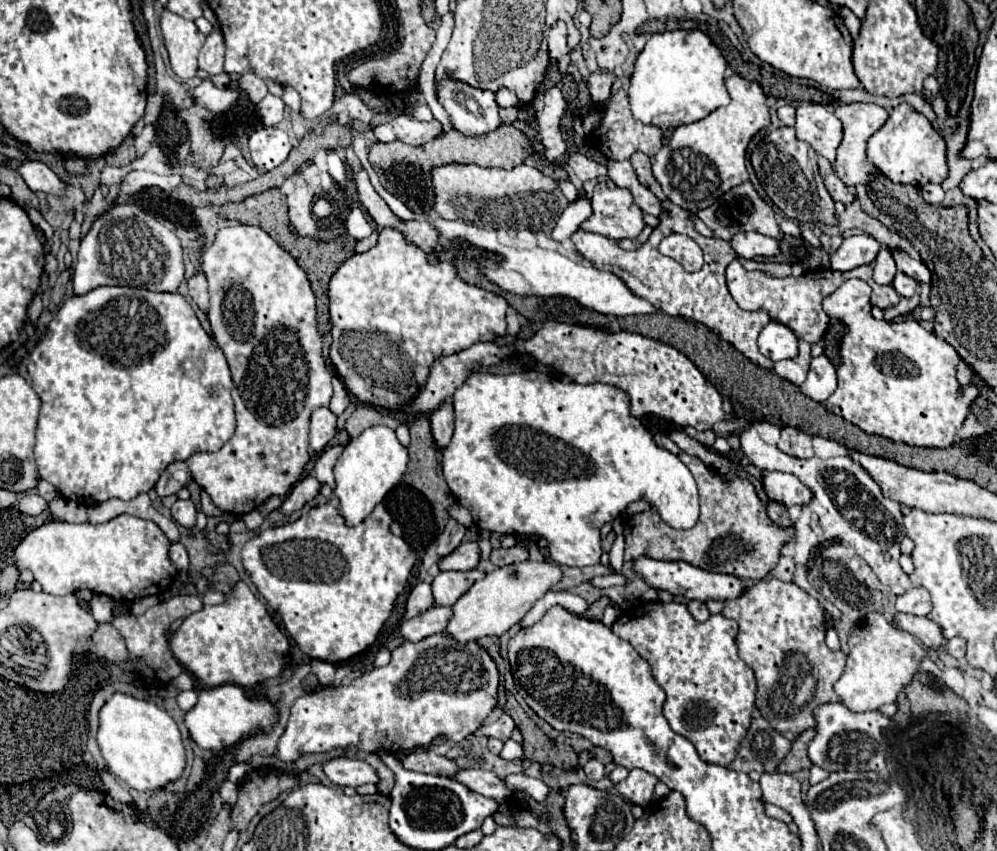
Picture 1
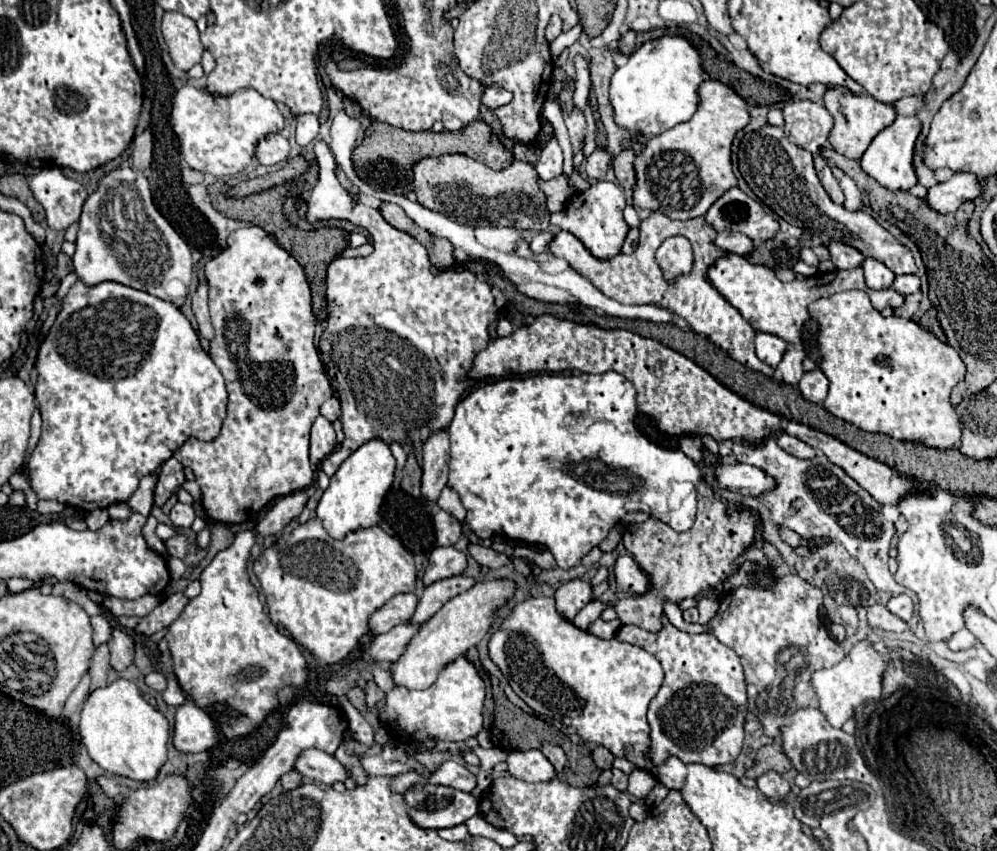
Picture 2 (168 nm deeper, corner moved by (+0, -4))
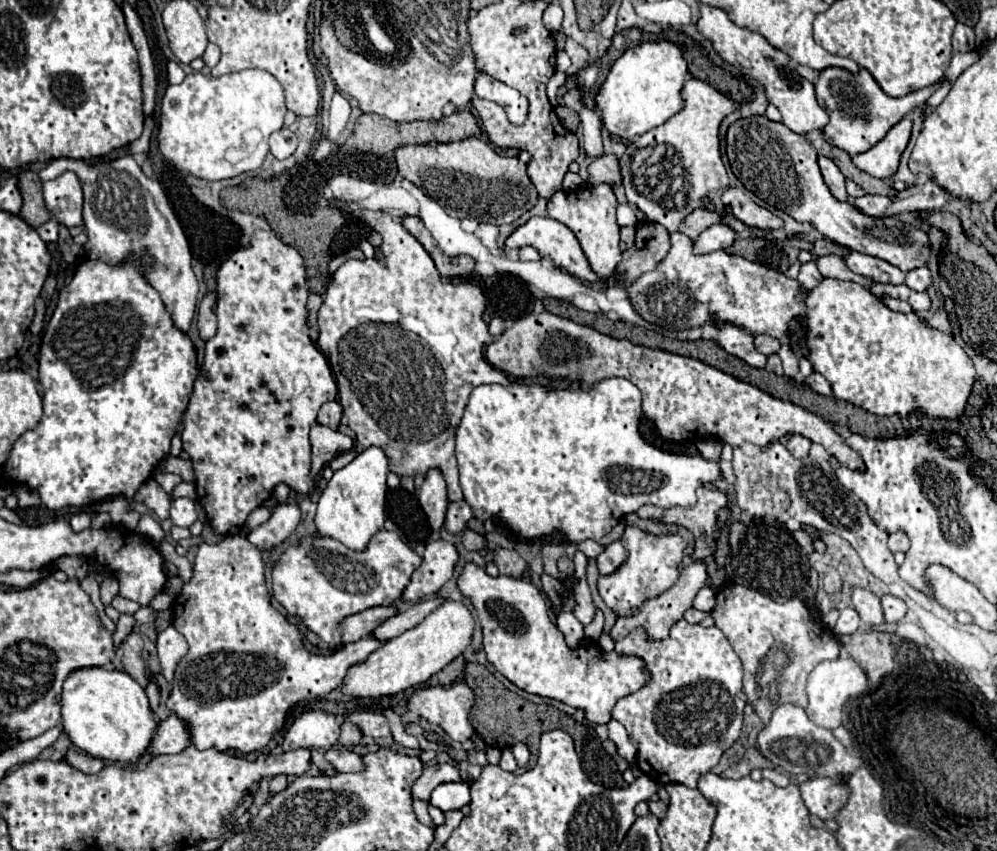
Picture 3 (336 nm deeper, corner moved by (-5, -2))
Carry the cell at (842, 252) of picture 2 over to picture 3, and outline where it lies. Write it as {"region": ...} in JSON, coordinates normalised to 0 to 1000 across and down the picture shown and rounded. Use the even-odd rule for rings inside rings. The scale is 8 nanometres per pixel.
{"region":[[[820,281],[816,283],[816,295],[820,300],[841,300],[845,304],[849,304],[853,300],[853,293],[847,290],[847,288],[841,288],[841,286],[835,286],[835,283],[828,283],[828,281]]]}

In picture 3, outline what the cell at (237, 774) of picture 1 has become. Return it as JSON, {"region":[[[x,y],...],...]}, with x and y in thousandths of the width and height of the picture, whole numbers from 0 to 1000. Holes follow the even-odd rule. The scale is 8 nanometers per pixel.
{"region":[[[233,629],[223,638],[203,638],[195,659],[195,678],[185,687],[183,697],[175,706],[173,734],[189,753],[189,767],[179,779],[169,833],[183,843],[191,852],[193,875],[197,880],[219,880],[253,885],[261,882],[273,864],[285,852],[287,835],[303,821],[325,819],[339,810],[353,781],[365,779],[369,770],[381,763],[385,756],[377,749],[365,749],[349,756],[331,772],[313,770],[305,763],[301,741],[273,713],[271,699],[265,685],[265,659],[257,640],[245,629]]]}

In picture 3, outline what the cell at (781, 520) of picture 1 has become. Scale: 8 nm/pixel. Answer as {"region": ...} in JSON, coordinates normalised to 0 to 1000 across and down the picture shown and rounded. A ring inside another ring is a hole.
{"region":[[[802,622],[799,625],[795,626],[794,630],[796,631],[797,636],[802,640],[804,646],[806,646],[808,650],[816,649],[815,633],[809,625]]]}

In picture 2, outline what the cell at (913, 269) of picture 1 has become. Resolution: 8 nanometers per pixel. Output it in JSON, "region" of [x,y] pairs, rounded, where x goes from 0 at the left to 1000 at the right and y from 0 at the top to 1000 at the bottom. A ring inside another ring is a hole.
{"region":[[[767,147],[759,154],[747,156],[739,177],[739,194],[751,222],[775,250],[779,250],[783,257],[787,257],[797,267],[811,269],[811,274],[821,278],[825,288],[831,288],[834,283],[842,283],[858,290],[868,302],[876,302],[888,309],[898,323],[920,321],[916,297],[908,288],[904,288],[890,269],[886,269],[876,253],[864,246],[850,248],[846,241],[838,241],[831,234],[817,203],[813,180],[791,168],[783,149]]]}

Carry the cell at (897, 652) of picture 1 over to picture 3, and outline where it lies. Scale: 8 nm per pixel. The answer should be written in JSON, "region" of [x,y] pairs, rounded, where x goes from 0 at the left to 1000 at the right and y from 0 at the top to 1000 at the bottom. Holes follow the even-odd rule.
{"region":[[[843,772],[837,777],[824,777],[816,784],[816,788],[810,793],[810,831],[808,838],[818,852],[824,852],[828,857],[839,857],[845,852],[845,833],[851,821],[861,819],[871,810],[871,793],[867,784],[857,777],[855,772]]]}

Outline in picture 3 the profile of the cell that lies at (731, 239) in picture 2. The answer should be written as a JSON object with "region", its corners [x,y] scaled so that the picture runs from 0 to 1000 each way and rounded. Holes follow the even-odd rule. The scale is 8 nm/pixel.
{"region":[[[714,264],[706,274],[702,274],[700,283],[696,286],[696,297],[714,297],[720,293],[730,293],[738,283],[738,271],[730,264]]]}

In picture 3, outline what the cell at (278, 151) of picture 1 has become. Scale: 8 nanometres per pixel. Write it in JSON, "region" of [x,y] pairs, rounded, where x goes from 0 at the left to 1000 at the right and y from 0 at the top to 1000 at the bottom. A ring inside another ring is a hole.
{"region":[[[283,149],[281,154],[271,159],[271,180],[277,187],[287,187],[295,177],[297,177],[297,159],[289,149]]]}

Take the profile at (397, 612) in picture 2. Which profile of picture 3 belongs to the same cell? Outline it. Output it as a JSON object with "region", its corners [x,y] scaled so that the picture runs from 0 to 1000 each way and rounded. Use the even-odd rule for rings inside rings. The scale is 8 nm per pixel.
{"region":[[[389,711],[389,713],[373,713],[363,720],[357,720],[355,725],[347,725],[339,734],[343,744],[343,756],[351,756],[351,753],[369,749],[371,744],[375,744],[375,739],[379,739],[385,730],[389,730],[395,723],[399,723],[399,716],[395,711]]]}

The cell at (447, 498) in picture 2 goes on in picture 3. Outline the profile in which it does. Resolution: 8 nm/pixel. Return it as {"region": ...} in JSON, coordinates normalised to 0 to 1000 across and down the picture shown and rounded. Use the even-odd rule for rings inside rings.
{"region":[[[341,241],[341,246],[369,262],[383,276],[385,283],[379,302],[365,307],[349,304],[337,316],[319,365],[319,408],[327,417],[337,443],[339,471],[345,478],[343,497],[357,509],[355,525],[339,535],[331,549],[333,553],[339,553],[363,532],[363,528],[379,523],[391,539],[391,553],[401,561],[417,556],[427,558],[431,549],[439,549],[447,563],[449,589],[461,589],[465,586],[465,579],[459,565],[455,511],[467,471],[479,452],[512,450],[508,438],[493,431],[487,422],[487,408],[495,401],[495,396],[489,391],[489,382],[485,380],[487,349],[483,337],[473,330],[453,330],[443,325],[423,286],[389,250],[353,246],[349,241]],[[373,483],[381,483],[381,497]]]}

